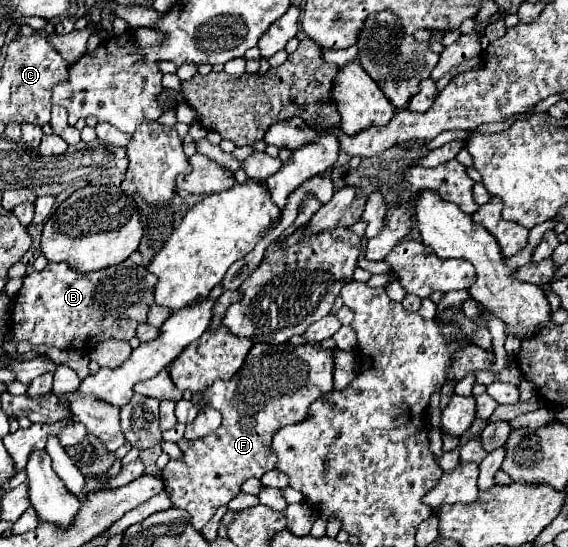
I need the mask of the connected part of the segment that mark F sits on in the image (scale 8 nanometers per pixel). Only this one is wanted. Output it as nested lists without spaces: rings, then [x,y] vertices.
[[[255,343],[235,377],[229,381],[215,381],[205,393],[193,395],[193,403],[197,405],[201,399],[207,399],[209,407],[219,409],[223,413],[223,423],[217,431],[203,439],[181,439],[177,445],[183,453],[181,459],[169,459],[163,469],[165,491],[171,497],[173,507],[185,509],[191,515],[191,523],[197,531],[215,515],[215,511],[227,505],[239,491],[241,485],[249,477],[261,479],[267,471],[277,467],[277,457],[271,451],[271,439],[283,425],[295,425],[309,417],[309,405],[323,395],[333,391],[333,351],[323,349],[317,343],[309,343],[303,347],[293,347],[291,343],[271,347],[265,343]]]

